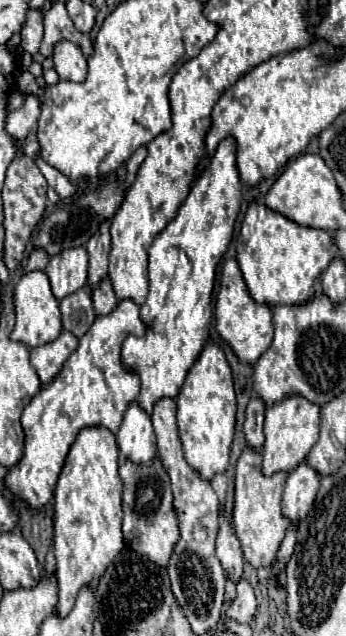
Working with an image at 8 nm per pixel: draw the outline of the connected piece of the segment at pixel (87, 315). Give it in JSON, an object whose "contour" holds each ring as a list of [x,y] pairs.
{"contour":[[[79,289],[71,295],[67,295],[59,303],[59,309],[61,309],[61,317],[63,317],[63,329],[71,331],[75,337],[83,337],[97,317],[87,289]]]}

